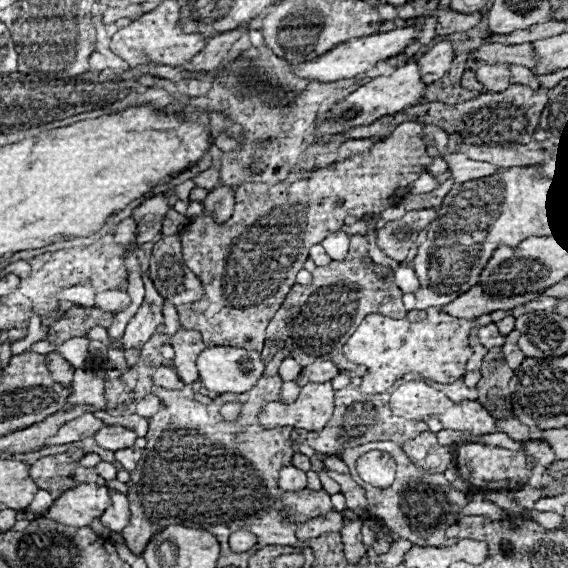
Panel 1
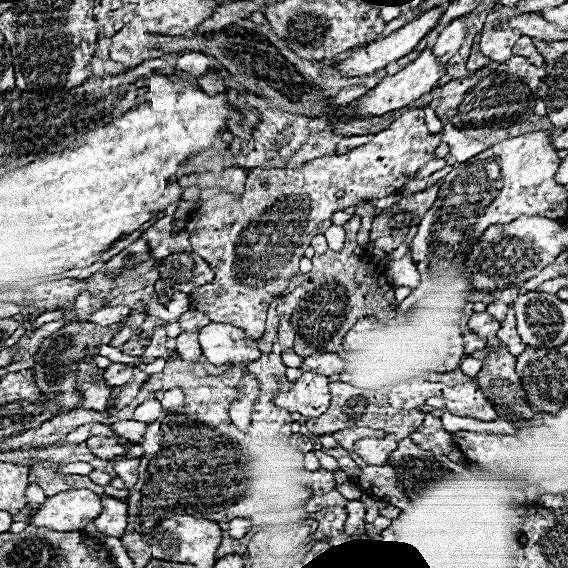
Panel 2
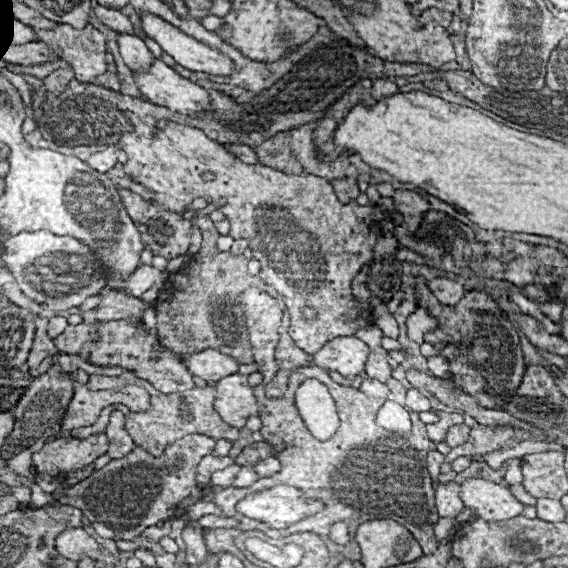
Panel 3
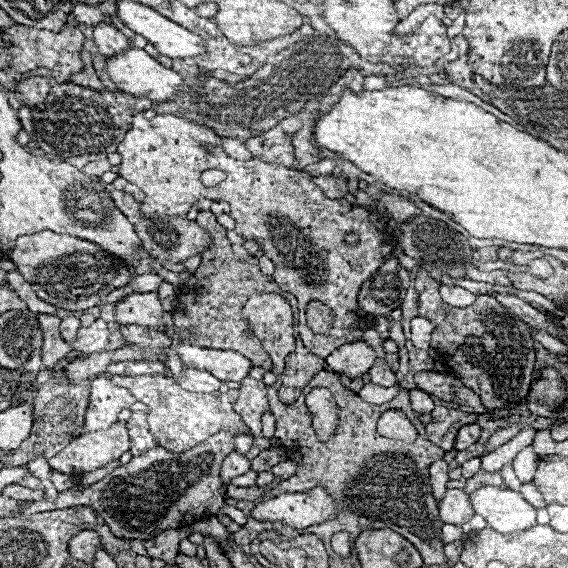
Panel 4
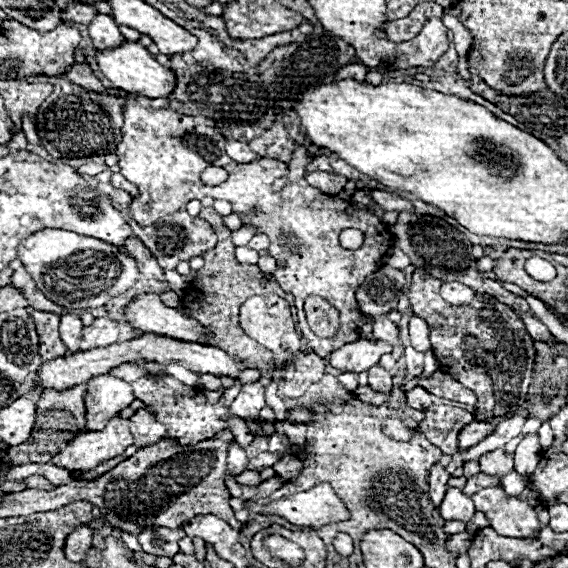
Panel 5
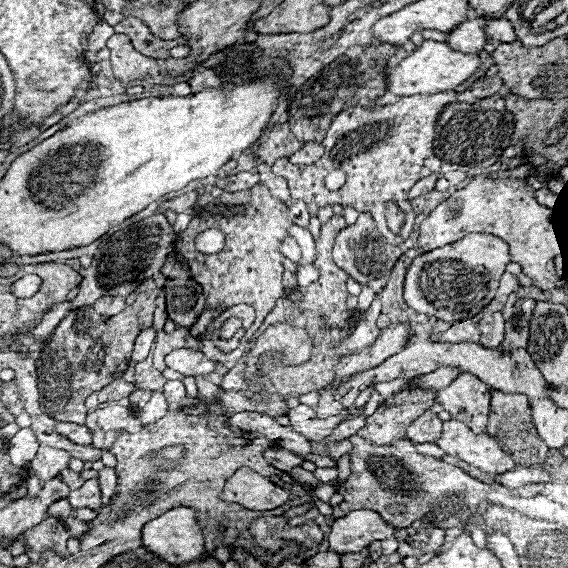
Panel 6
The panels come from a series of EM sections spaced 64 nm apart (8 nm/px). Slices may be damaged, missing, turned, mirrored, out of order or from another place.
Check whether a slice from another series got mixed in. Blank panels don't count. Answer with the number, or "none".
none

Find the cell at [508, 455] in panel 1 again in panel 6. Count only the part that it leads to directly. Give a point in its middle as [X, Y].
[481, 452]

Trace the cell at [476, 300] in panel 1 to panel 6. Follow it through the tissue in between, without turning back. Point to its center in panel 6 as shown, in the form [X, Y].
[391, 343]

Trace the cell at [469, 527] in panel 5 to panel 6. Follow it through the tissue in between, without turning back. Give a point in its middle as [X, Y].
[61, 509]

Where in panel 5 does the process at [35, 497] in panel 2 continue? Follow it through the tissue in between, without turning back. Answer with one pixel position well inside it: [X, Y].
[526, 456]

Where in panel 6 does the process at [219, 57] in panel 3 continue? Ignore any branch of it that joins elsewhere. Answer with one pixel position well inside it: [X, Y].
[439, 14]

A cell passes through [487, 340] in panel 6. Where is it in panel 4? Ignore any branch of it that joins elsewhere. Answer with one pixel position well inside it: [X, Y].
[69, 325]

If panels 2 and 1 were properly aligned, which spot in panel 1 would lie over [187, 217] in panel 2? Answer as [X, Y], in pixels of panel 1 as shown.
[179, 227]

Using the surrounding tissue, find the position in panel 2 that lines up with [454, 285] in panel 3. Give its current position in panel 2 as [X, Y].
[101, 311]

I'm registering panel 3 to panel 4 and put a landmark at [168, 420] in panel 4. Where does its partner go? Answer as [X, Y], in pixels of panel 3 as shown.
[146, 419]

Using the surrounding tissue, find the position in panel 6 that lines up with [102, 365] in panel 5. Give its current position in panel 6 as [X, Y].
[468, 367]

